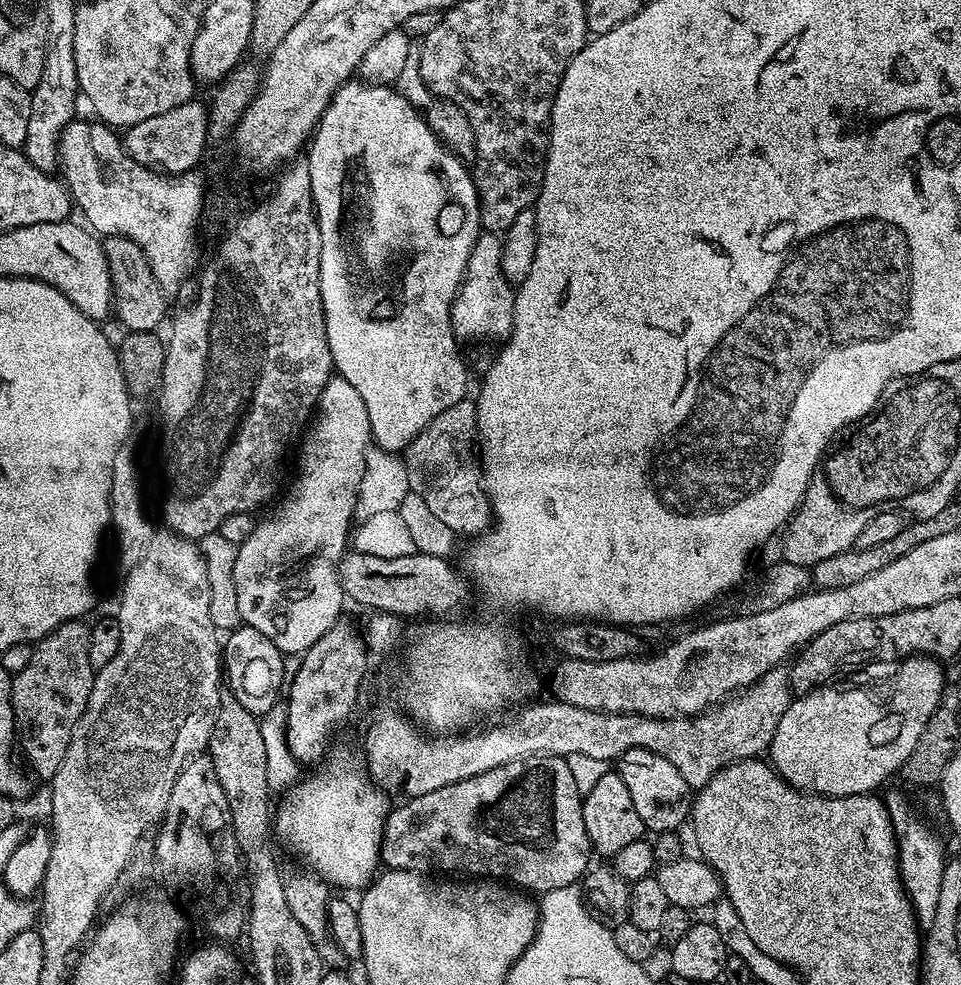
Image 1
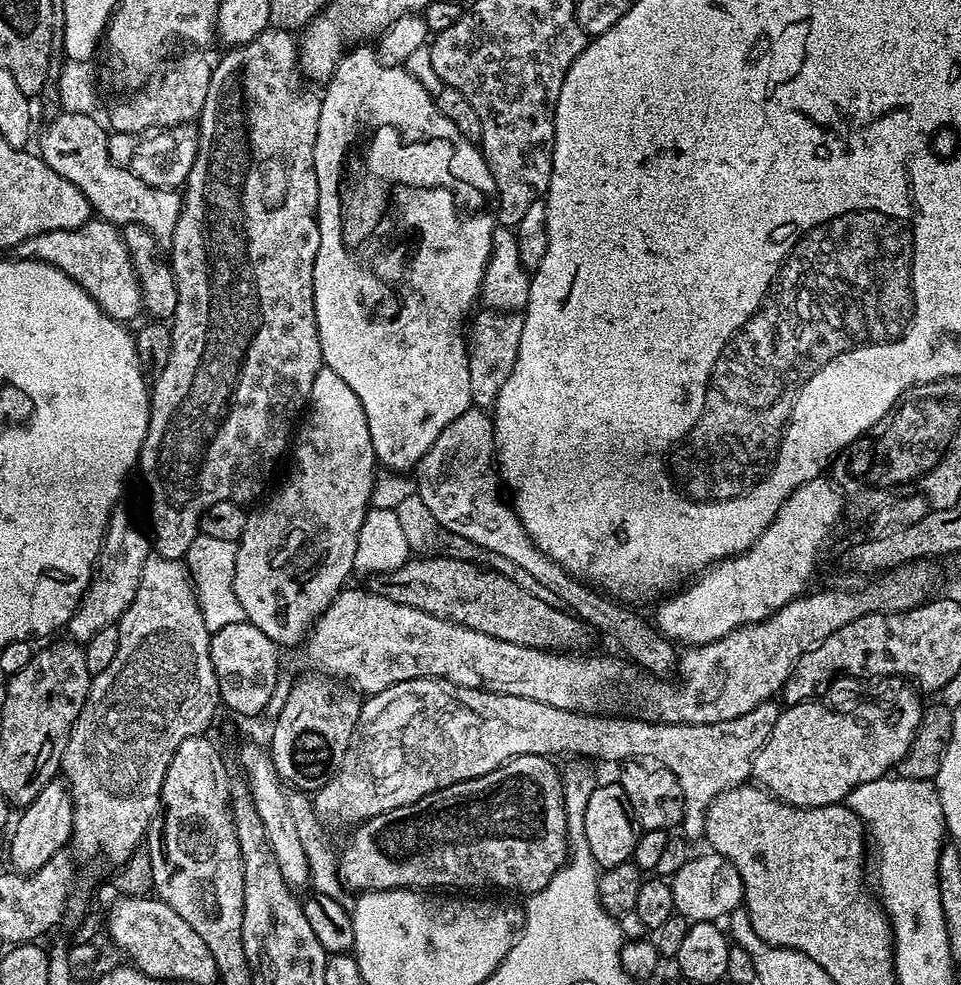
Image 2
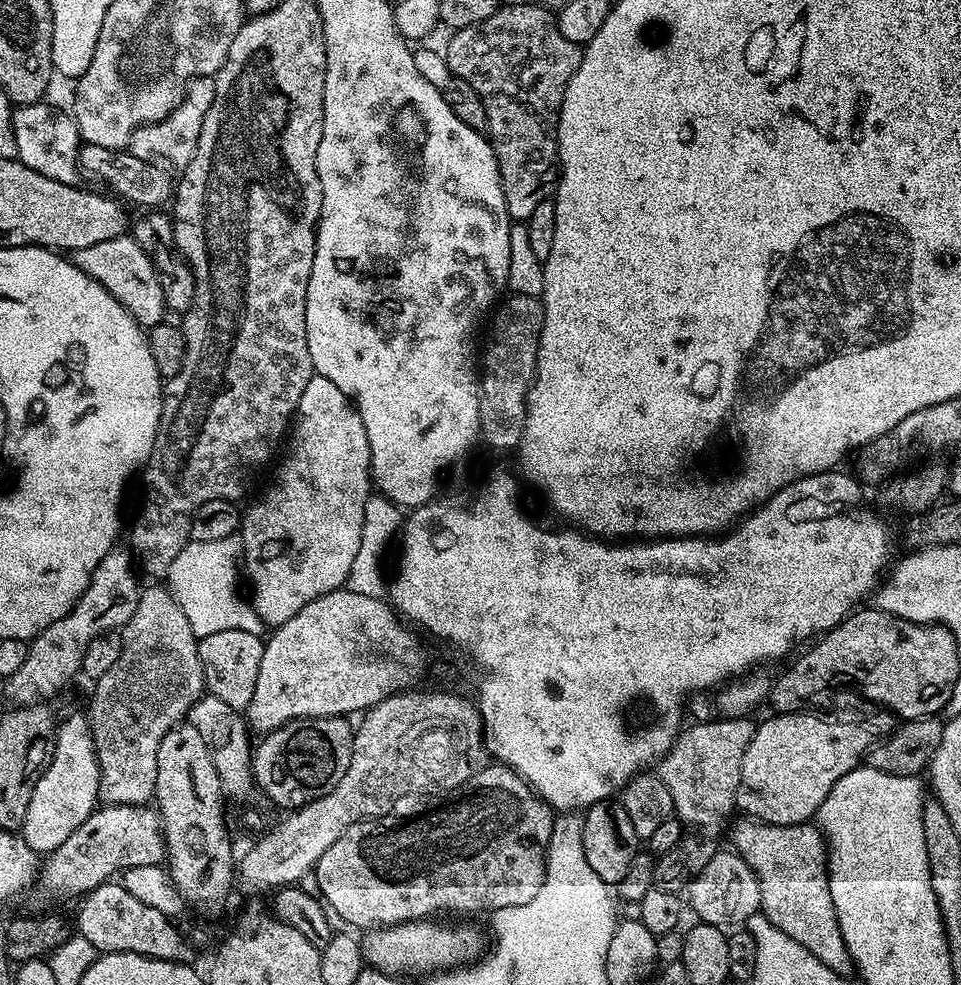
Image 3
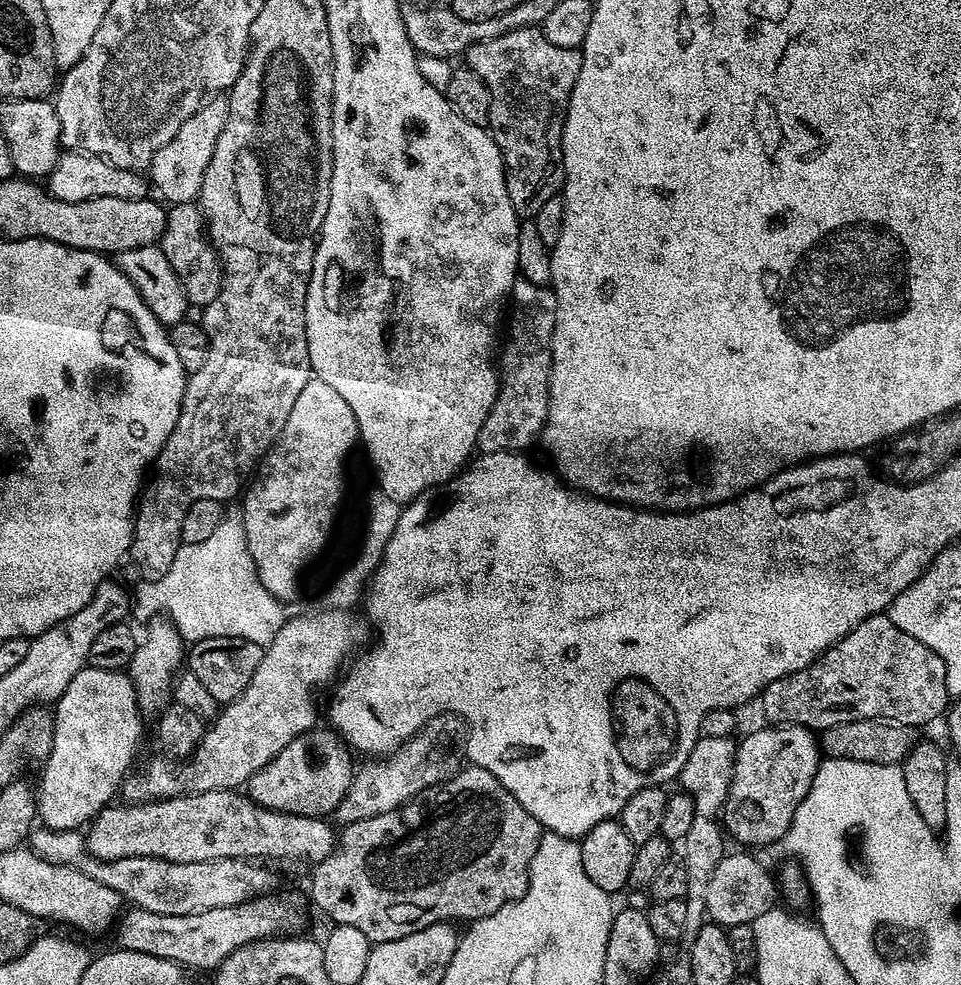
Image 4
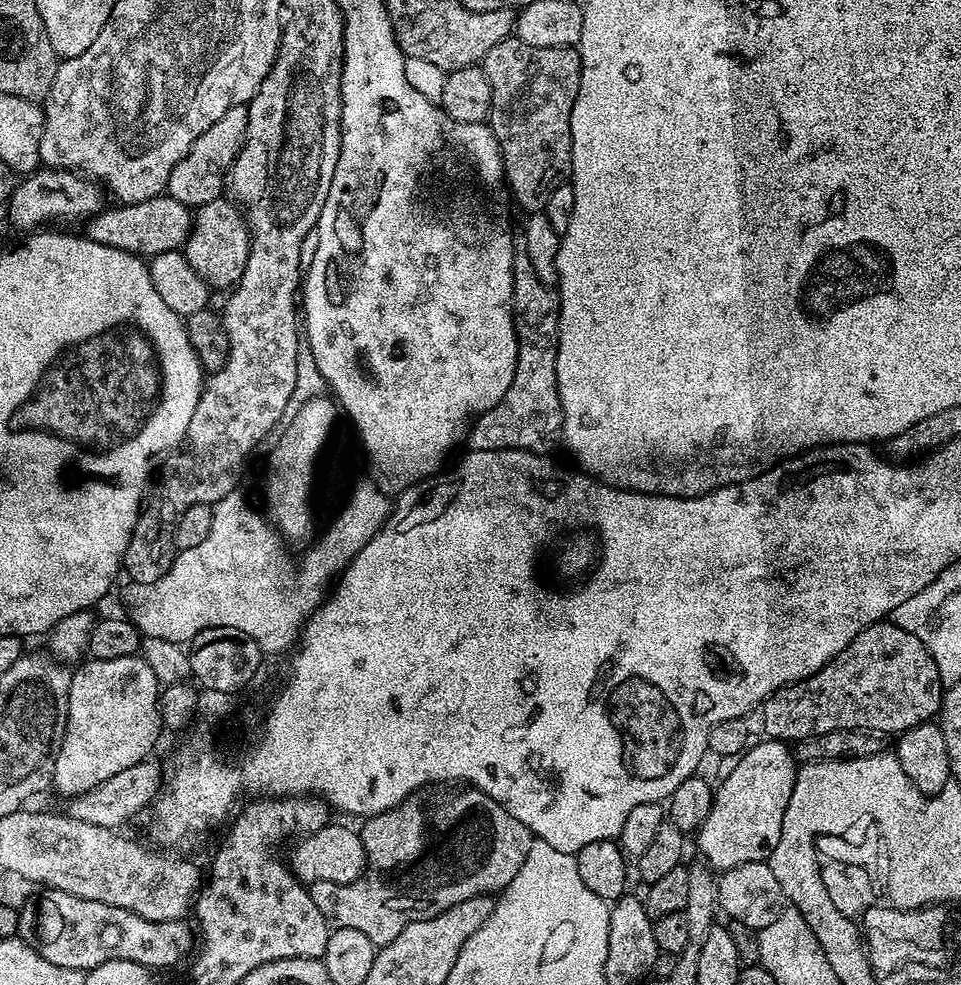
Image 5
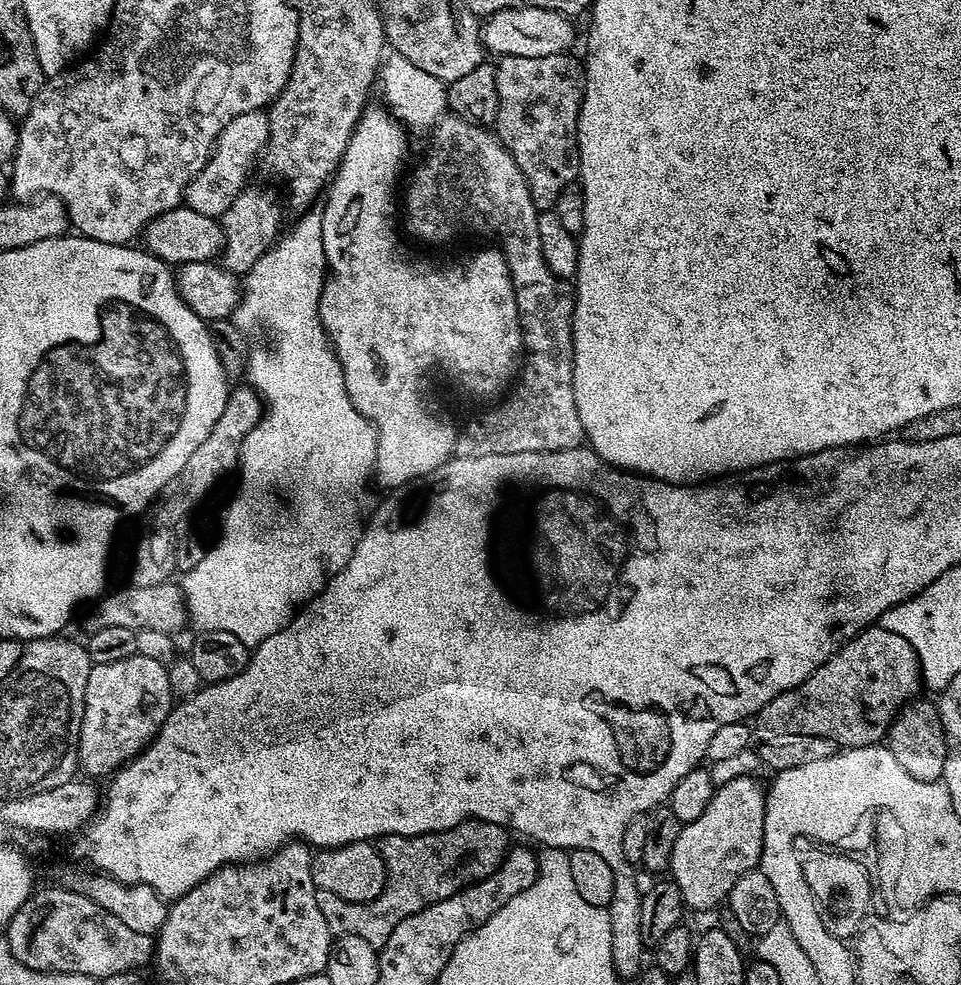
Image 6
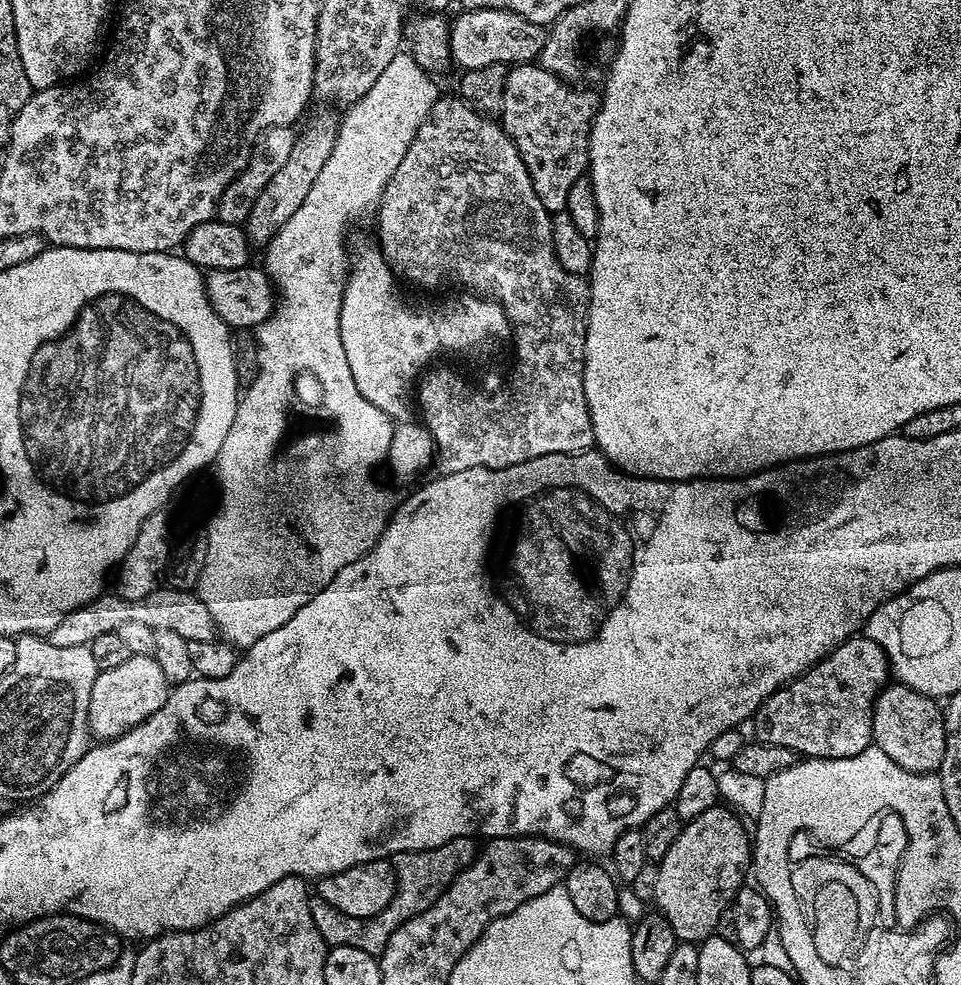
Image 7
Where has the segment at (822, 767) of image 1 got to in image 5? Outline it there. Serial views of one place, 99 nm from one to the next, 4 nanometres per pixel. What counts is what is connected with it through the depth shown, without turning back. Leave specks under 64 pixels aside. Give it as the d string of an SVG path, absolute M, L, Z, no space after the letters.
M771 738L761 741L761 744L752 744L735 761L737 764L729 770L720 788L718 784L710 814L706 814L706 822L694 836L704 855L703 863L720 874L739 864L767 861L782 834L782 822L794 790L798 764L785 741Z

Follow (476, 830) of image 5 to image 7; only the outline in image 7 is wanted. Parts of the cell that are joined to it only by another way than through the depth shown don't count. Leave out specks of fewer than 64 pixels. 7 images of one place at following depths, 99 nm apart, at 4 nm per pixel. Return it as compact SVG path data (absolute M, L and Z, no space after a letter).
M463 836L457 840L451 840L448 844L443 844L440 848L427 848L421 852L401 851L399 853L400 861L397 859L394 864L398 873L396 893L390 906L386 906L386 910L382 910L365 920L359 920L353 916L333 911L327 902L320 903L321 905L316 902L312 904L314 922L323 925L325 923L324 916L330 915L328 925L325 923L322 928L324 939L329 945L358 946L362 950L366 950L371 956L379 957L380 953L384 951L386 942L390 942L390 934L394 934L394 930L398 930L398 926L402 926L402 922L422 914L422 910L431 906L450 887L452 880L461 868L477 855L478 844L476 848L476 842L475 839Z

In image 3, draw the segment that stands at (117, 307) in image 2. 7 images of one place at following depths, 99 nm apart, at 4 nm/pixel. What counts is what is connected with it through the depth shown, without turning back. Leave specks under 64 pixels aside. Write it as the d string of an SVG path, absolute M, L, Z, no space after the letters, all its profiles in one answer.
M132 235L106 238L106 242L94 242L92 246L75 249L70 259L83 272L90 274L90 278L97 280L140 323L141 328L151 330L165 319L164 291L156 264Z

